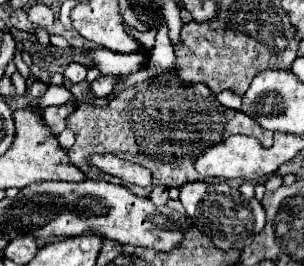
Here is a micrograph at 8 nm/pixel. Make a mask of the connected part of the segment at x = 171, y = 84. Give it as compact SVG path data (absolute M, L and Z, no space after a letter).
M163 74L159 78L135 84L119 92L105 108L79 104L69 116L67 128L71 128L77 136L77 142L69 150L69 158L87 176L91 170L89 156L113 154L147 168L153 176L153 186L165 188L201 180L193 168L195 156L219 144L219 140L225 140L227 136L257 134L257 138L263 138L263 146L271 144L269 132L255 124L255 120L251 120L247 114L221 106L205 86L185 84L175 74Z

